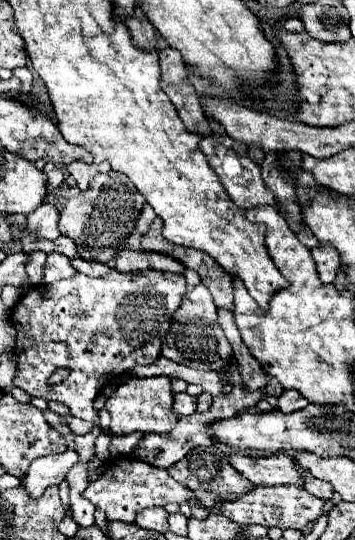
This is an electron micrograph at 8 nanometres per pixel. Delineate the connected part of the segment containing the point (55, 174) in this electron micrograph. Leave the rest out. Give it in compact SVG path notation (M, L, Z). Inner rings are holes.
M46 163L44 173L46 173L46 177L48 177L48 189L60 187L60 183L62 183L64 177L66 177L64 171L62 171L58 165L54 165L54 163Z

